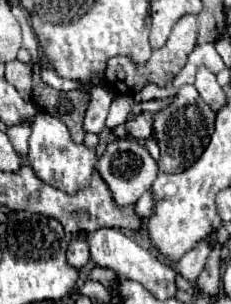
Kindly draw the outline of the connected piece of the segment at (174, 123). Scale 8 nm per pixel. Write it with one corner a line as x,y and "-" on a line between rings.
183,85
175,101
159,113
153,127
155,127
155,139
161,147
159,171
179,173
179,169
187,169
187,165
193,165
207,147
207,141
211,139
215,127
215,111
201,99
195,85

